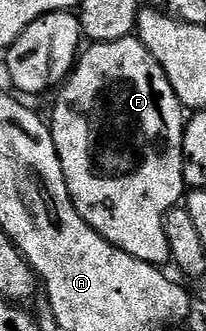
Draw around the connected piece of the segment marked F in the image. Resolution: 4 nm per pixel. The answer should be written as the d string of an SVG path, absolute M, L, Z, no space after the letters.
M137 36L116 39L112 43L99 41L86 48L81 50L69 77L57 90L54 114L48 117L70 198L84 223L108 239L108 243L149 265L169 266L164 217L183 200L188 189L184 176L187 123L187 118L182 117L184 107L176 91L172 91L168 75L164 75L152 51L148 51Z

